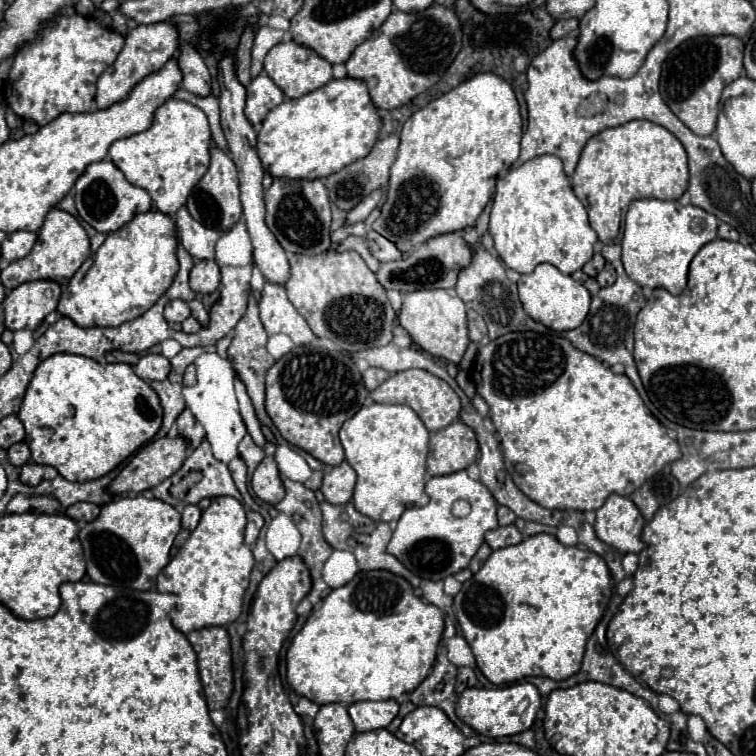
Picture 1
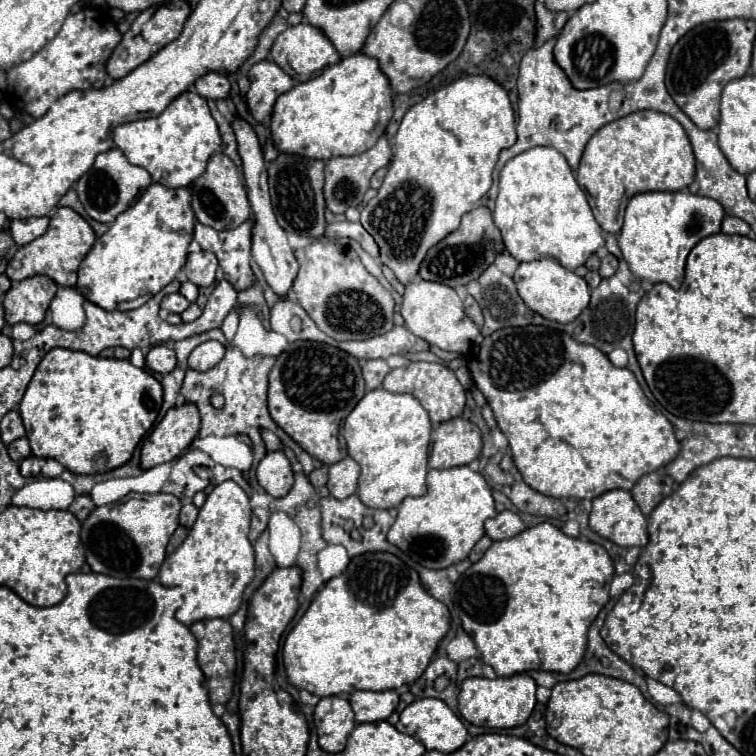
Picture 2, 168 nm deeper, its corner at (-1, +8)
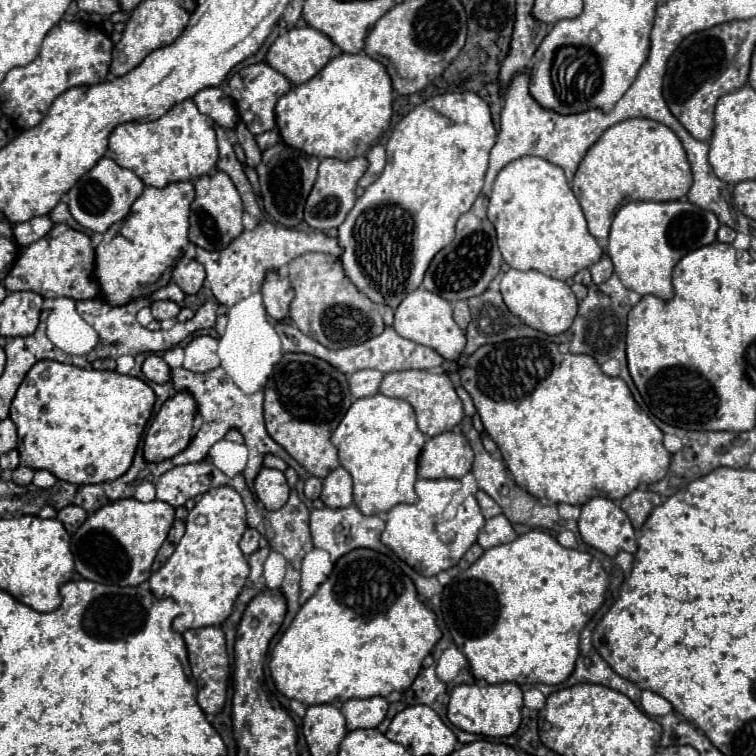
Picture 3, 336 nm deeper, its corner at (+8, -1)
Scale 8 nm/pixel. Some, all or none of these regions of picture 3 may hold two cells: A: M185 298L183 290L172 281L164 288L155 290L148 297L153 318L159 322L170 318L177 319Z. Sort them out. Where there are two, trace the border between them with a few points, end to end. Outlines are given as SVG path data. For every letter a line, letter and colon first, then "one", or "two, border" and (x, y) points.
A: two, border (149, 302), (152, 300), (170, 299), (181, 304)

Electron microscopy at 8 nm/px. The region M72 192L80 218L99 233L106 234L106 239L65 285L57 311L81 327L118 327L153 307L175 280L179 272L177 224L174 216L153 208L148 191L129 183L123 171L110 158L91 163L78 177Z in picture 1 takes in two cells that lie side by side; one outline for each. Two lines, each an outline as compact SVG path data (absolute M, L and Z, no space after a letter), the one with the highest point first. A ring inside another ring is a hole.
M110 158L91 163L85 173L78 177L72 192L80 218L103 234L117 231L130 219L134 219L137 213L153 209L148 191L129 183L123 171Z
M153 208L146 213L137 213L123 227L106 234L106 239L98 251L92 253L60 295L57 311L67 316L81 327L118 327L126 321L135 319L153 307L175 280L179 272L178 263L179 238L174 216Z

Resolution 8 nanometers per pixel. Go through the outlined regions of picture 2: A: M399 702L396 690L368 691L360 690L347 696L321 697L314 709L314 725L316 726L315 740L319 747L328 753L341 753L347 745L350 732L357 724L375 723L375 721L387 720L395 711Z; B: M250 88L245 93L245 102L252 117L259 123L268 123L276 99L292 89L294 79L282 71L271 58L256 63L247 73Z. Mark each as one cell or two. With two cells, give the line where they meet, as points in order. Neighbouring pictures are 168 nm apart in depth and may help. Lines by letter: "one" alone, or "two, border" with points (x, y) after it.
A: two, border (348, 697), (352, 711), (356, 724)
B: one

